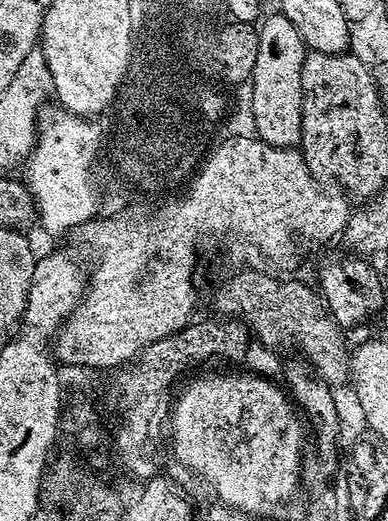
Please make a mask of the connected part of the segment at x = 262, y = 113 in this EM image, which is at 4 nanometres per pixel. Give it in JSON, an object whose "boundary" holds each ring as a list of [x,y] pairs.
{"boundary":[[[286,16],[266,18],[261,21],[262,28],[257,29],[256,66],[248,81],[253,131],[264,143],[297,149],[302,143],[302,67],[308,49]]]}

